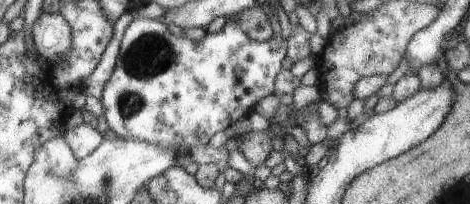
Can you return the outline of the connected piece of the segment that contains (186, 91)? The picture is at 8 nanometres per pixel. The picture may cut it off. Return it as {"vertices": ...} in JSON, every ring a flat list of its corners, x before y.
{"vertices":[[139,17,133,19,123,33,115,70,100,96,105,120,117,136,157,144,161,148,203,147,217,132,239,118,246,119,259,100,274,94,275,78,281,72,281,62,287,52,287,41,281,36,263,42,253,40,239,28,239,18,227,18,219,32,207,33,199,42,179,38,167,27,160,18]]}

